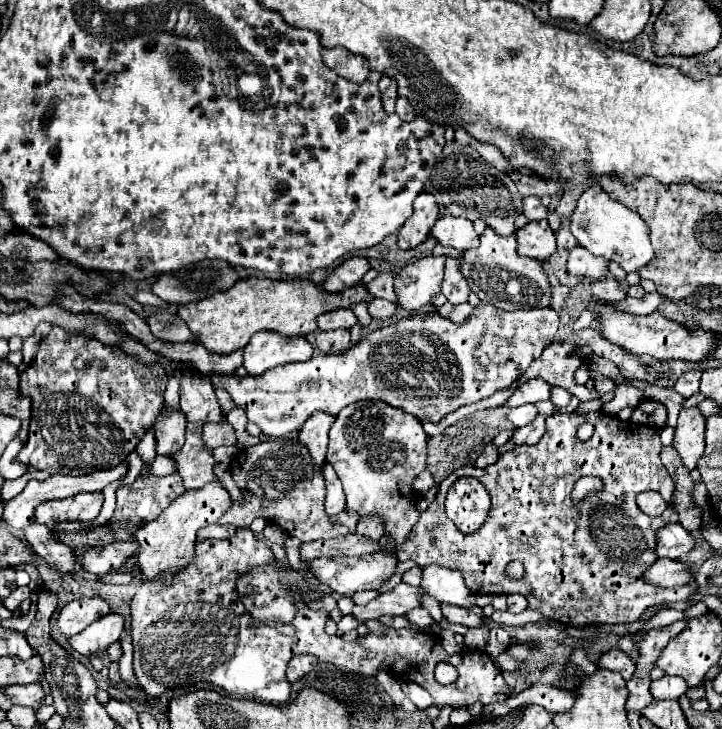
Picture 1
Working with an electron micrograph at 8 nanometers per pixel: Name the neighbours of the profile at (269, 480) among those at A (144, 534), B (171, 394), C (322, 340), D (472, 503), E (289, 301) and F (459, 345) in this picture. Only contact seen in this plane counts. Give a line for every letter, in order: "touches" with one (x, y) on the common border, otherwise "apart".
A: touches (226, 511)
B: apart
C: apart
D: apart
E: apart
F: touches (273, 437)

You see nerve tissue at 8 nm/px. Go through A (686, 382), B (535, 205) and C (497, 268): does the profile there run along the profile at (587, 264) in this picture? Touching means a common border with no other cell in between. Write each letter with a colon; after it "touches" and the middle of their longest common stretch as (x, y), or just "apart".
A: apart
B: apart
C: apart

